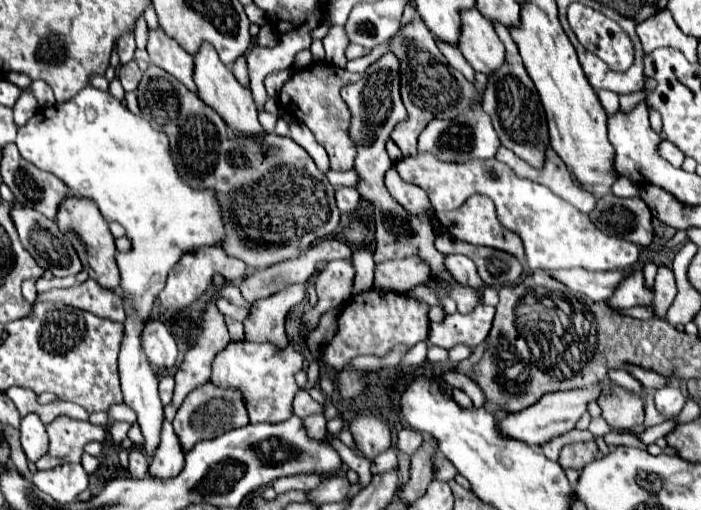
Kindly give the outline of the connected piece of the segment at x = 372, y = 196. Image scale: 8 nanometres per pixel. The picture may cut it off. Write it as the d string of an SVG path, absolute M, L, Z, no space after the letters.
M395 52L383 54L377 62L373 62L365 72L363 78L355 84L349 84L341 90L343 100L351 108L353 120L351 120L351 138L357 144L357 160L355 170L361 176L359 194L371 202L373 206L373 222L377 230L377 250L375 250L375 262L383 260L401 260L409 256L419 256L429 268L431 276L437 276L439 282L445 282L449 286L447 294L457 302L459 312L471 312L477 304L481 304L481 292L469 286L459 284L451 278L447 266L445 266L445 254L441 254L435 248L435 230L431 224L433 208L427 214L411 214L399 202L395 202L389 194L389 190L383 184L383 174L389 168L389 156L385 152L385 142L391 138L391 132L395 126L403 120L407 120L407 110L401 102L401 60Z

